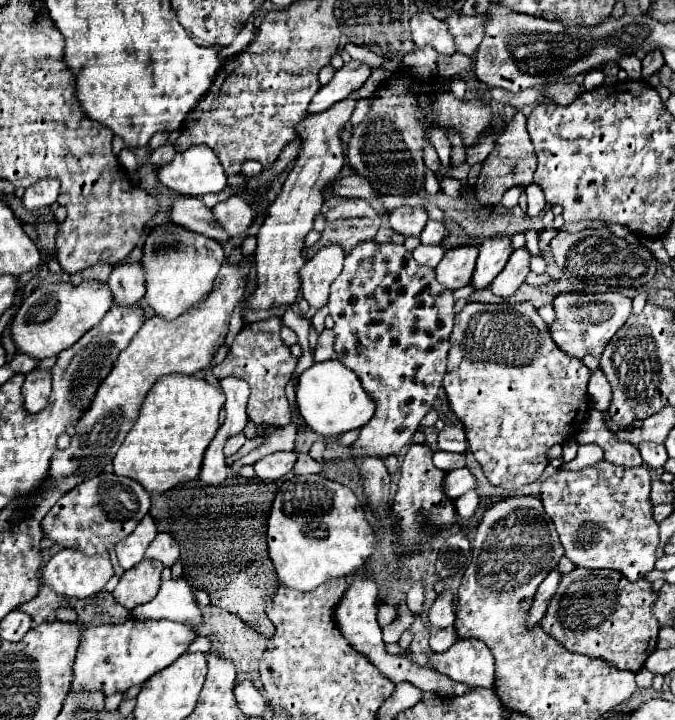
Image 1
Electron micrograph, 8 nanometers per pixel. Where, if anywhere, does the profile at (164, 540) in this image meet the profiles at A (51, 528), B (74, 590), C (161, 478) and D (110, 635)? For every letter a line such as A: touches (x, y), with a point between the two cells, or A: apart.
A: apart
B: apart
C: apart
D: apart

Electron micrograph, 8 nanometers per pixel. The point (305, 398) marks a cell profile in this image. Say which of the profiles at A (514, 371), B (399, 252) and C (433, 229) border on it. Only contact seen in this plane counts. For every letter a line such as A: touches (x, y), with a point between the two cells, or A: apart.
A: apart
B: touches (361, 387)
C: apart

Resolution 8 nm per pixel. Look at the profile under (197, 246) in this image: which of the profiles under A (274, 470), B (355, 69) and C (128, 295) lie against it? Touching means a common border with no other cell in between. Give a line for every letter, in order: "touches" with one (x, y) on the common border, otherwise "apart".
A: apart
B: apart
C: touches (144, 281)

